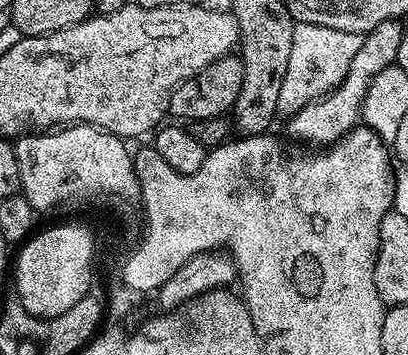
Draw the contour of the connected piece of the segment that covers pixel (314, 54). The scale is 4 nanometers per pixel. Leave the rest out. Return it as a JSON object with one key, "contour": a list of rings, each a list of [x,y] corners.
{"contour":[[[296,23],[293,30],[293,50],[289,50],[289,70],[285,70],[281,95],[277,98],[277,113],[290,118],[303,107],[330,95],[346,78],[346,72],[358,52],[360,43],[361,36],[358,32]]]}

